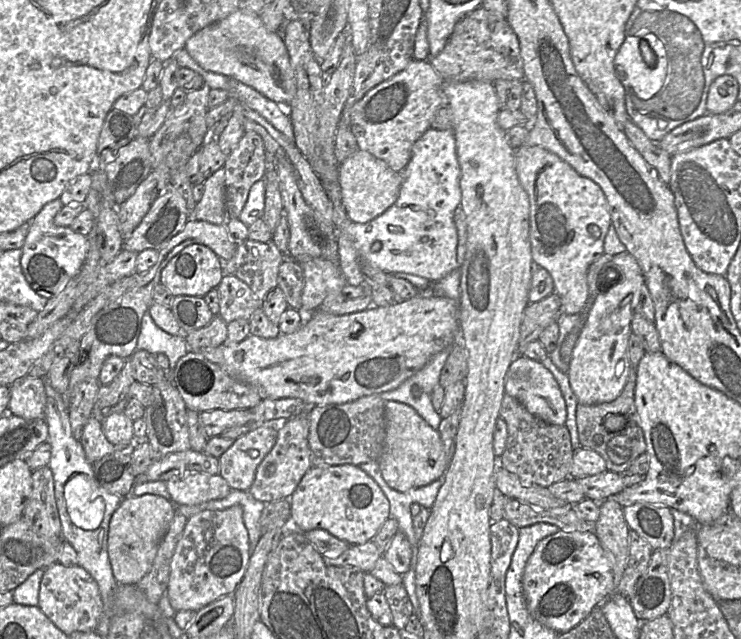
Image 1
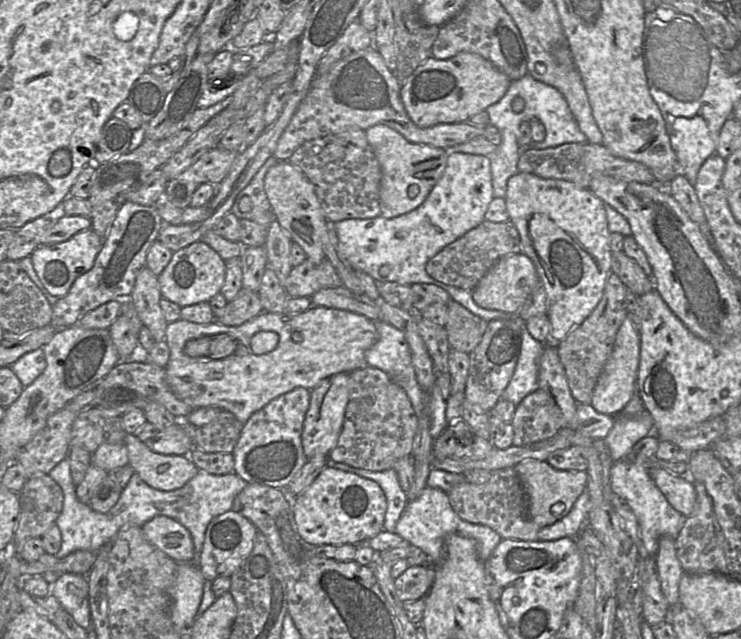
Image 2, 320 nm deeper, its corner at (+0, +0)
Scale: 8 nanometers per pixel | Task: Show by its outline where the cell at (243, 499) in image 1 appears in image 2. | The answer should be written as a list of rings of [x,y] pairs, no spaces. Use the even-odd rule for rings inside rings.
[[[199,469],[197,475],[182,488],[161,491],[150,487],[135,472],[115,504],[119,504],[120,508],[114,514],[107,513],[103,520],[114,521],[114,525],[118,525],[118,528],[122,529],[124,526],[142,527],[156,516],[173,518],[191,533],[194,544],[194,560],[192,563],[199,566],[199,556],[208,525],[214,518],[232,510],[235,497],[247,484],[235,473],[214,475]]]

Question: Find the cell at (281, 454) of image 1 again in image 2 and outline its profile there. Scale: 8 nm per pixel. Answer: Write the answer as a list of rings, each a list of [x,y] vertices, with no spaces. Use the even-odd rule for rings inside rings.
[[[347,372],[334,374],[311,390],[301,436],[303,451],[308,460],[316,455],[328,455],[337,443],[349,401],[349,377],[350,373]]]

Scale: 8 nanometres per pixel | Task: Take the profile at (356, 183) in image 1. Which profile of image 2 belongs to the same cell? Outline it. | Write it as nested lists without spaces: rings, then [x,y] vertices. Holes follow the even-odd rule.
[[[384,124],[371,126],[365,133],[381,167],[380,215],[392,218],[420,206],[443,174],[448,151],[426,144],[411,143]]]

